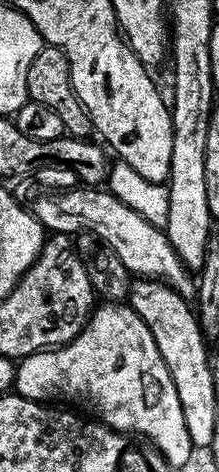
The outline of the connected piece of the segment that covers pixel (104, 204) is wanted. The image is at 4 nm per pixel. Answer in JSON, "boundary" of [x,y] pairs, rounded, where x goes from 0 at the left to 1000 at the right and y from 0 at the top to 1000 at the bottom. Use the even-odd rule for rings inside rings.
{"boundary":[[[342,392],[315,405],[256,405],[242,413],[183,413],[137,445],[201,479],[205,492],[342,500],[374,489],[420,489],[475,517],[575,561],[607,585],[667,591],[726,591],[740,600],[795,610],[817,625],[877,629],[900,623],[900,602],[840,555],[795,536],[767,500],[735,483],[685,477],[667,460],[612,451],[594,434],[557,434],[484,400],[443,400],[420,392]]]}

